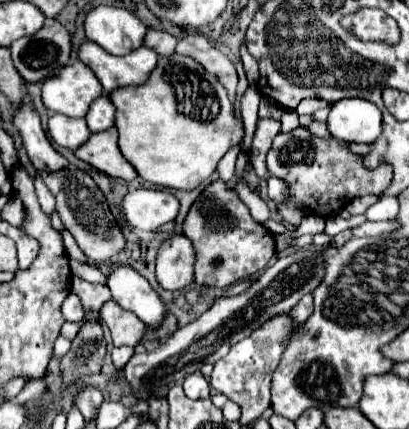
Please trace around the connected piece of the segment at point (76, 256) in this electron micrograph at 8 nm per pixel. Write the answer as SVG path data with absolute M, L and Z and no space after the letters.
M67 229L60 231L63 236L63 242L65 246L65 253L69 259L77 260L81 263L87 263L87 258L81 249L77 246L75 239Z

